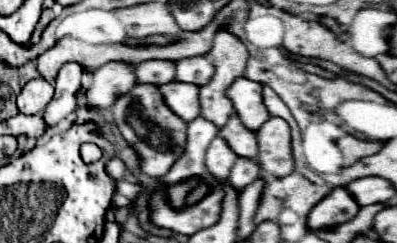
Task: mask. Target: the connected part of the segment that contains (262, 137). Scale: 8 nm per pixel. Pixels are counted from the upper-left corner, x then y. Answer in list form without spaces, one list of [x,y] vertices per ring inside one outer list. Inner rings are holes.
[[[270,118],[258,130],[258,158],[256,162],[264,172],[276,178],[288,176],[294,170],[290,148],[290,126],[282,118]]]

